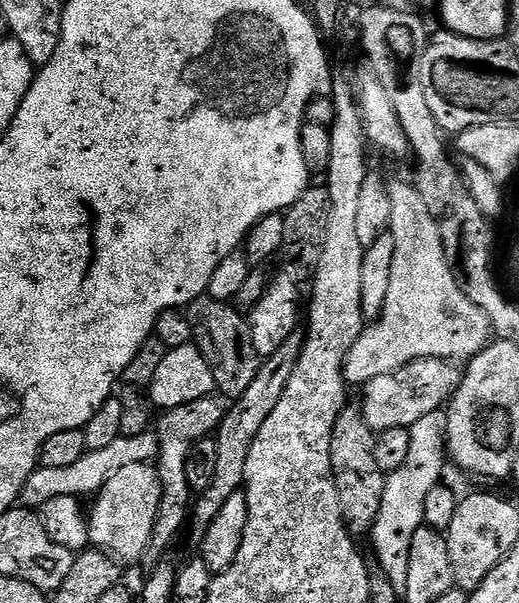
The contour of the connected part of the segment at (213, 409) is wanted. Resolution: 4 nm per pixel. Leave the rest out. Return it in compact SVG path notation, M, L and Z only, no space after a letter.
M212 395L205 399L197 399L193 403L185 403L181 407L173 407L162 414L157 428L159 439L159 455L157 472L163 485L163 498L157 511L157 519L151 535L149 546L150 556L159 557L166 551L175 536L181 533L189 520L189 510L193 504L192 490L187 487L185 479L185 463L191 449L199 441L210 438L223 422L225 405L218 396Z

